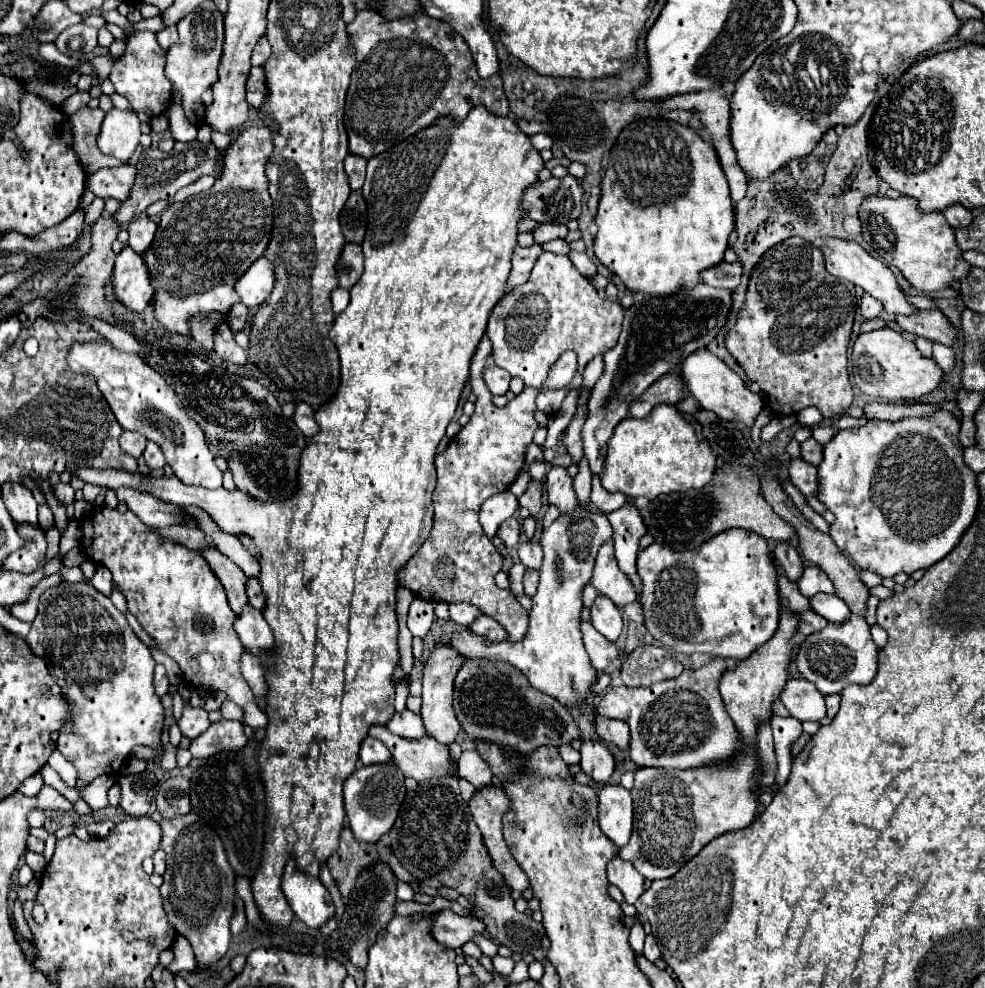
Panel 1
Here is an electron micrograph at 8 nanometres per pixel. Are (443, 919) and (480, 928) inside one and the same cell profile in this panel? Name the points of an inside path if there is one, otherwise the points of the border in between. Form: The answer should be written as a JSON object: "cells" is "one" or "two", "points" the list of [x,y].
{"cells":"one","points":[[462,924]]}

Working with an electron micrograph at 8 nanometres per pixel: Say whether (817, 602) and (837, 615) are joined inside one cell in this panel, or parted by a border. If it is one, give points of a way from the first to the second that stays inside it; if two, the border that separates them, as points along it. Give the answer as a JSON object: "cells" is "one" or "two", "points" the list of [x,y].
{"cells":"one","points":[[827,607]]}

